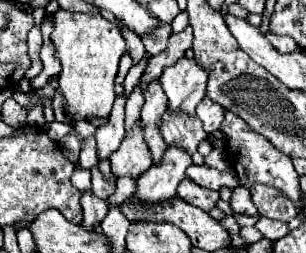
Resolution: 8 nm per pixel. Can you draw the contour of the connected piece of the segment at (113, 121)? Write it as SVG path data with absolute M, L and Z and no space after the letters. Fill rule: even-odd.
M119 95L119 97L115 99L115 105L113 105L113 111L111 111L111 115L109 115L107 125L97 127L97 133L95 133L99 159L109 157L109 155L119 147L119 143L121 143L121 139L123 139L123 135L125 135L123 121L125 121L125 97Z

